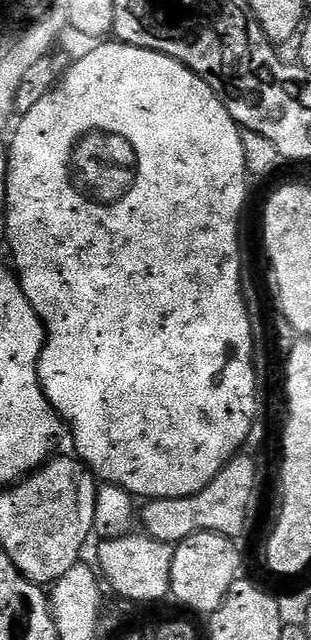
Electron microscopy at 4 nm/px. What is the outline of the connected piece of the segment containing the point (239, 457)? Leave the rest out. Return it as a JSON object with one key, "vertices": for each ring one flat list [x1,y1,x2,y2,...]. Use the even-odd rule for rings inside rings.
{"vertices":[[239,453,220,469,220,473,200,493,175,499,151,499,141,508,140,523,146,527,145,534,156,541,177,545,201,531,227,535,229,539,241,540,250,514,258,507,258,467,255,460]]}

